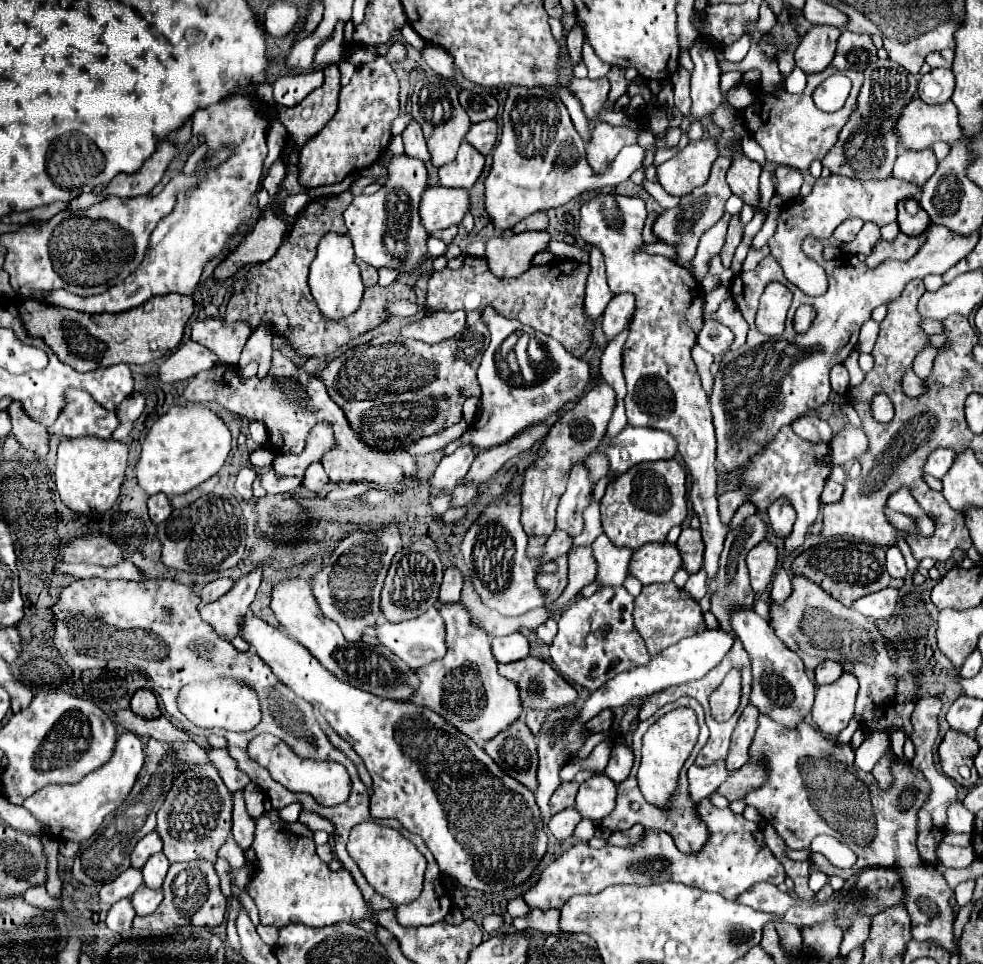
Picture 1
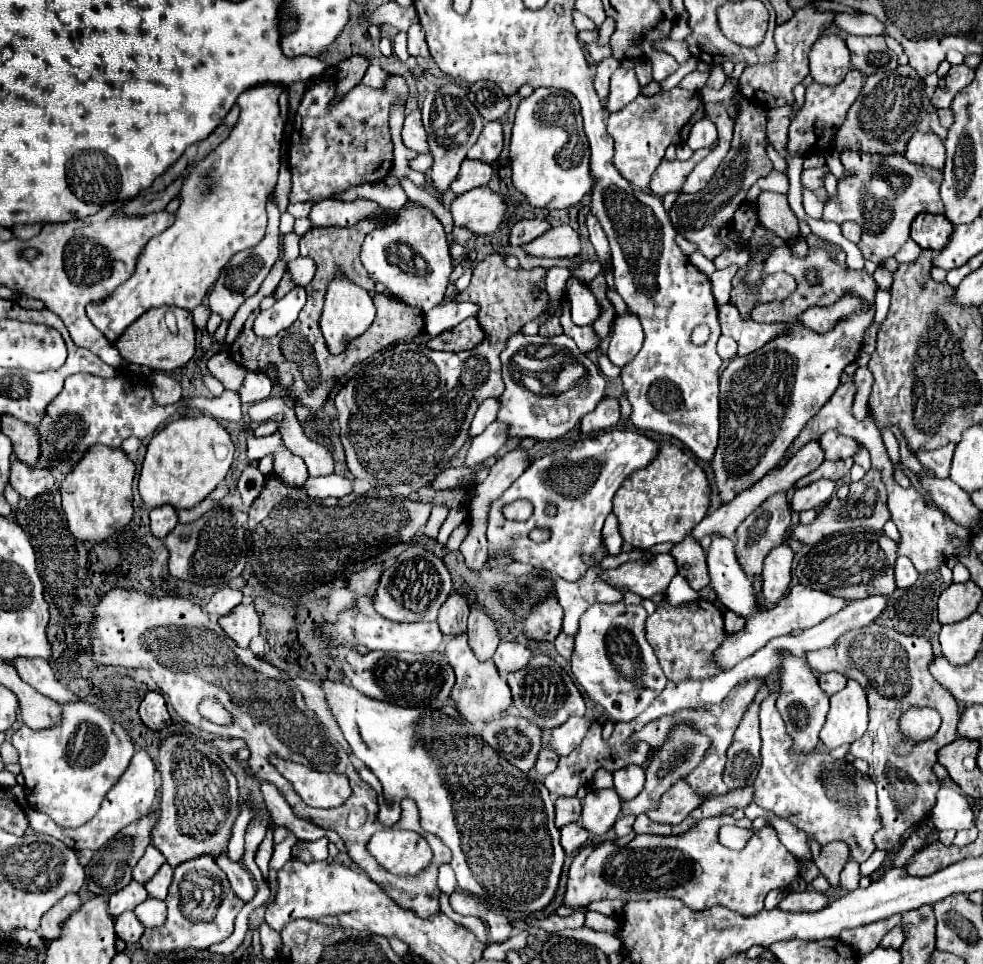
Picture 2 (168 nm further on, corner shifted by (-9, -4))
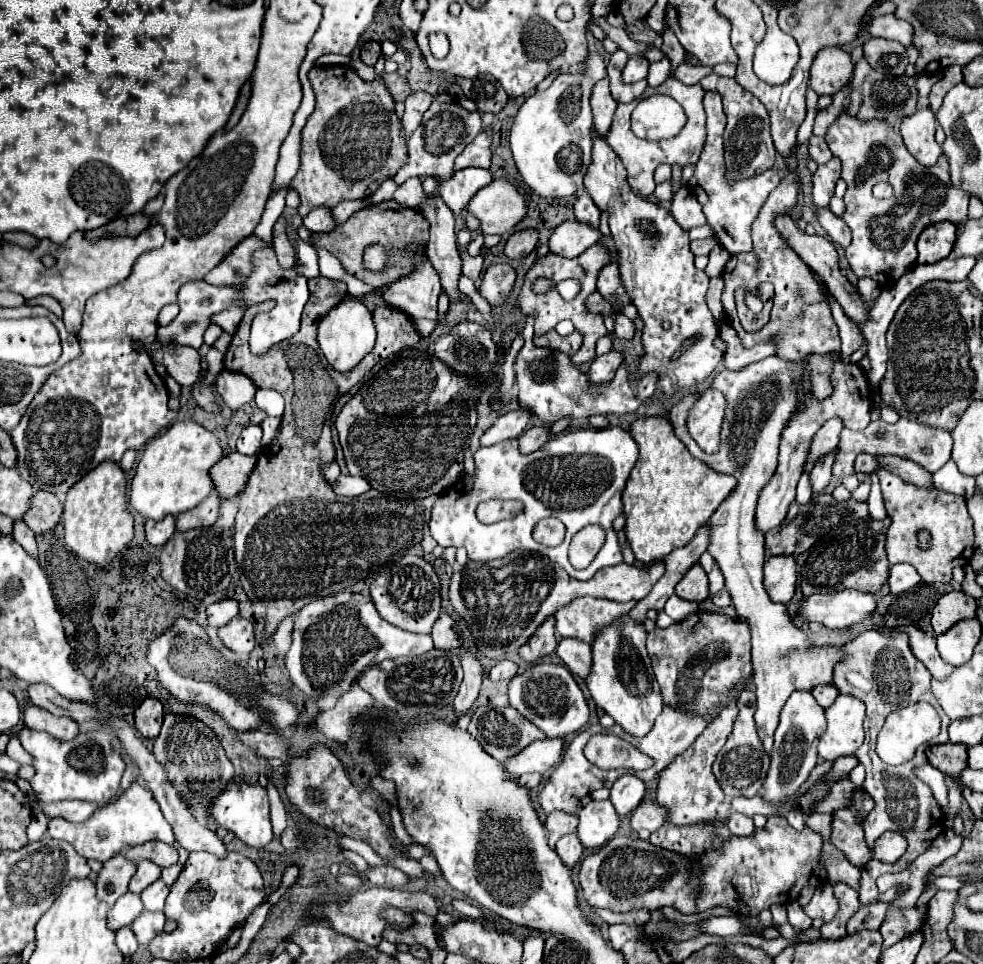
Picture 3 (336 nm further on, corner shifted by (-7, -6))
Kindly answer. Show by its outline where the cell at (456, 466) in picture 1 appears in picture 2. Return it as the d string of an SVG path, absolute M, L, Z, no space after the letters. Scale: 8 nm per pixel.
M490 423L482 435L476 435L470 443L470 449L464 459L464 467L476 467L496 455L500 447L508 441L508 435L504 435L504 427L500 423Z

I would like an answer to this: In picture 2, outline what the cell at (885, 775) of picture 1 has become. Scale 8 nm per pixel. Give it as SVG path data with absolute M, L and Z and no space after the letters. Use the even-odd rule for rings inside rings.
M876 623L840 635L840 639L828 649L806 653L806 661L814 671L818 673L838 671L848 679L856 679L864 687L870 699L868 731L862 735L860 741L852 743L850 753L854 757L862 757L868 761L870 765L868 775L878 787L878 811L882 817L882 831L876 833L874 843L878 849L890 851L890 855L882 865L888 865L888 861L902 845L900 835L908 827L920 823L926 817L926 813L932 811L940 783L930 767L936 761L938 749L956 739L956 723L960 719L958 701L932 677L928 669L932 659L934 659L932 643L926 637L902 635L894 629L886 629ZM924 705L934 707L938 713L942 713L942 727L938 729L936 737L920 741L910 755L906 757L896 755L894 747L900 741L898 733L900 717L910 707L924 707Z

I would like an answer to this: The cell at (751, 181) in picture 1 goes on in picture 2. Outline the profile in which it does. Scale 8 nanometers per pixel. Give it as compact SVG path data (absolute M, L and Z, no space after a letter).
M762 191L756 199L756 209L760 225L774 231L780 239L790 239L798 235L798 219L790 211L786 195Z

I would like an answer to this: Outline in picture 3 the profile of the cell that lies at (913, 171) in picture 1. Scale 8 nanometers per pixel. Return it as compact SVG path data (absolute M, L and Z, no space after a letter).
M930 107L904 117L900 123L900 133L906 147L922 165L934 165L942 155L942 147L936 143L934 131L936 119Z

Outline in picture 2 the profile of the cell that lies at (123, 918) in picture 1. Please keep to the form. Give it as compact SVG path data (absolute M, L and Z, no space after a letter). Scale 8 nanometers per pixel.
M124 911L120 917L114 919L114 923L116 923L116 935L122 941L126 941L128 945L136 943L140 939L140 935L144 933L144 925L140 925L134 911Z

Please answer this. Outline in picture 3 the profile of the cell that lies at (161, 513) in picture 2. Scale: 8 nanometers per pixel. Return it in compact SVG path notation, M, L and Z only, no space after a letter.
M166 517L166 521L146 521L144 527L146 527L146 539L150 545L164 545L176 531L174 517Z

